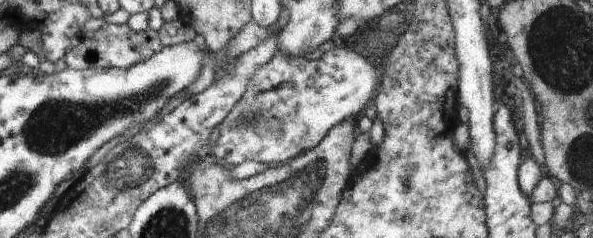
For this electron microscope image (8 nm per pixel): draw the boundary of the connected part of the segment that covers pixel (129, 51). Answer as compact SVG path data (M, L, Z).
M103 24L101 29L95 31L80 32L72 37L72 45L69 45L68 53L64 61L69 69L129 69L140 61L149 59L151 55L161 51L164 45L159 39L159 32L148 28L145 31L135 33L128 24Z

